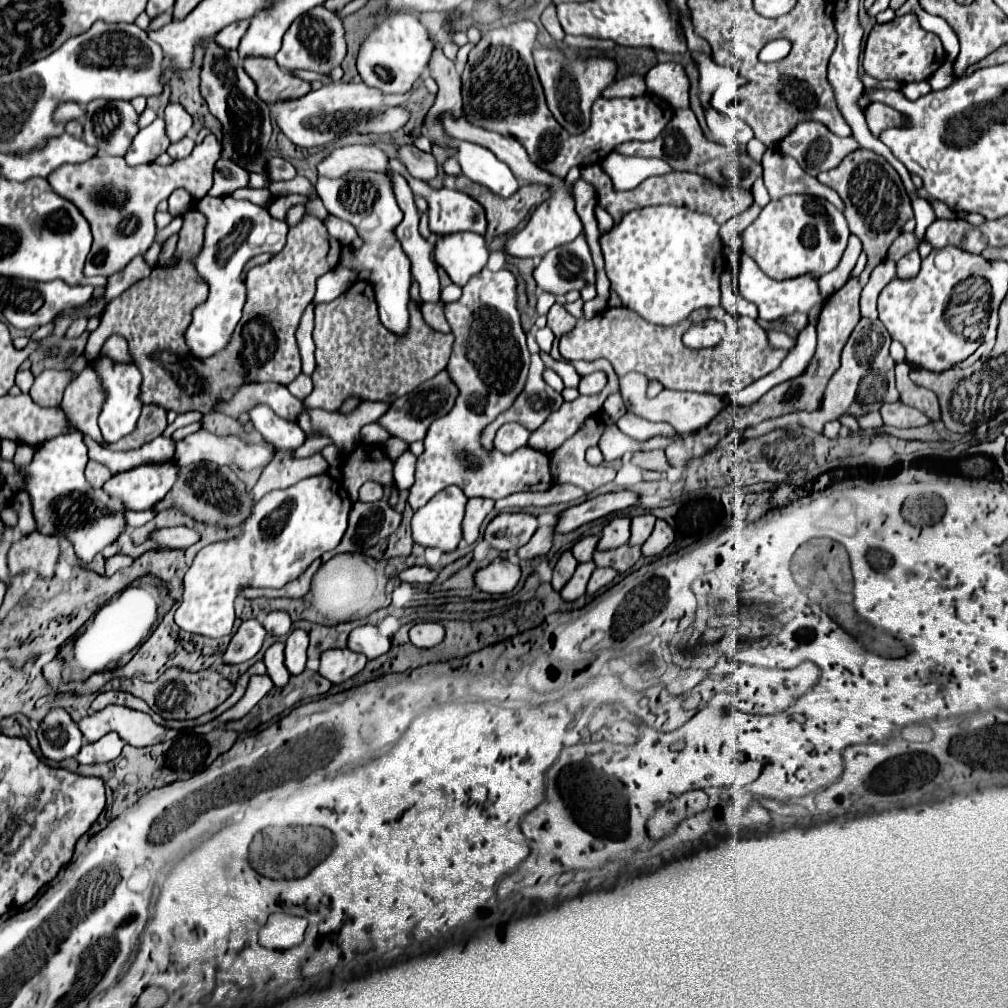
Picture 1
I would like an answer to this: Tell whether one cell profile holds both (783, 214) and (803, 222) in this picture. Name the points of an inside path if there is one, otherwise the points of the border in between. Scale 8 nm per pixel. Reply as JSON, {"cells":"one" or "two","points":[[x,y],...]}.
{"cells":"one","points":[[793,216]]}

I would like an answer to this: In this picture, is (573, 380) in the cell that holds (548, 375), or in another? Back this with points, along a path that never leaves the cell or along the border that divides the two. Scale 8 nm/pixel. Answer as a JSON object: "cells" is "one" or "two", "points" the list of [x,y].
{"cells":"two","points":[[546,368],[555,371],[555,373],[557,373],[557,375],[559,375],[559,377],[561,377],[561,379],[563,380],[565,387]]}

